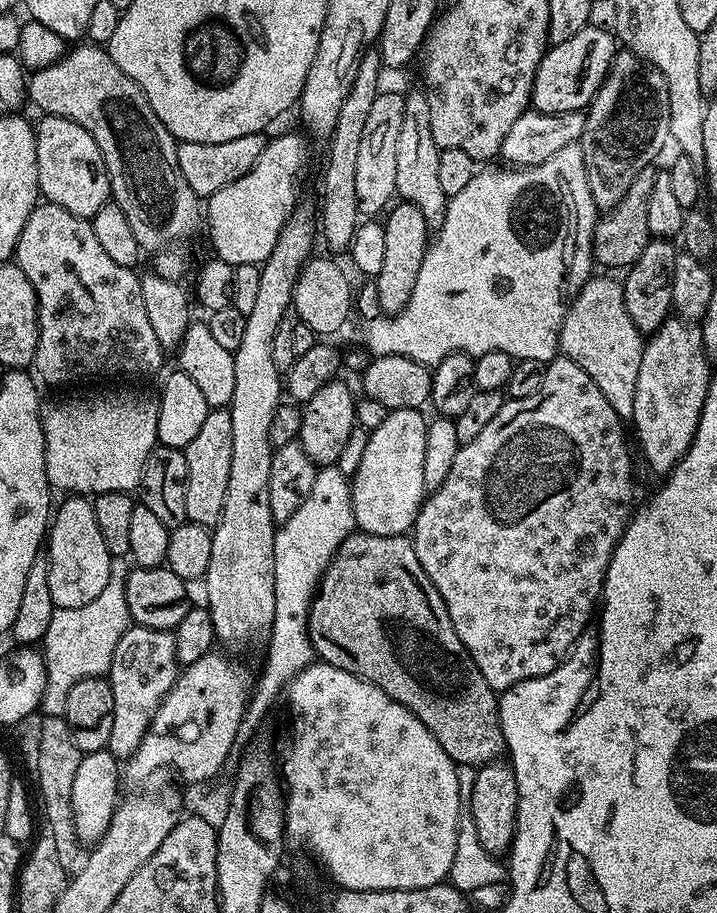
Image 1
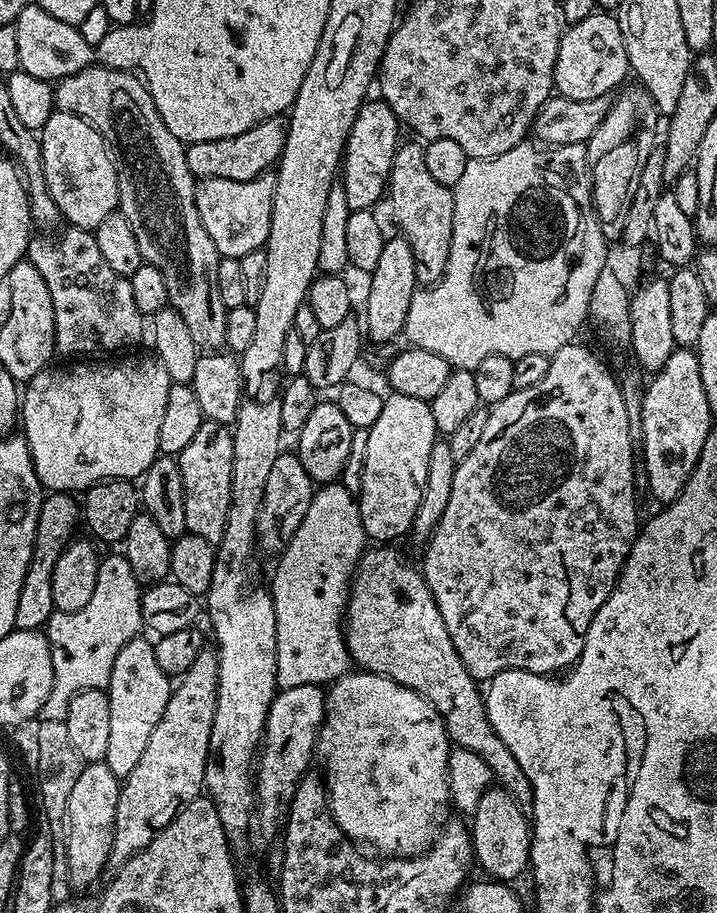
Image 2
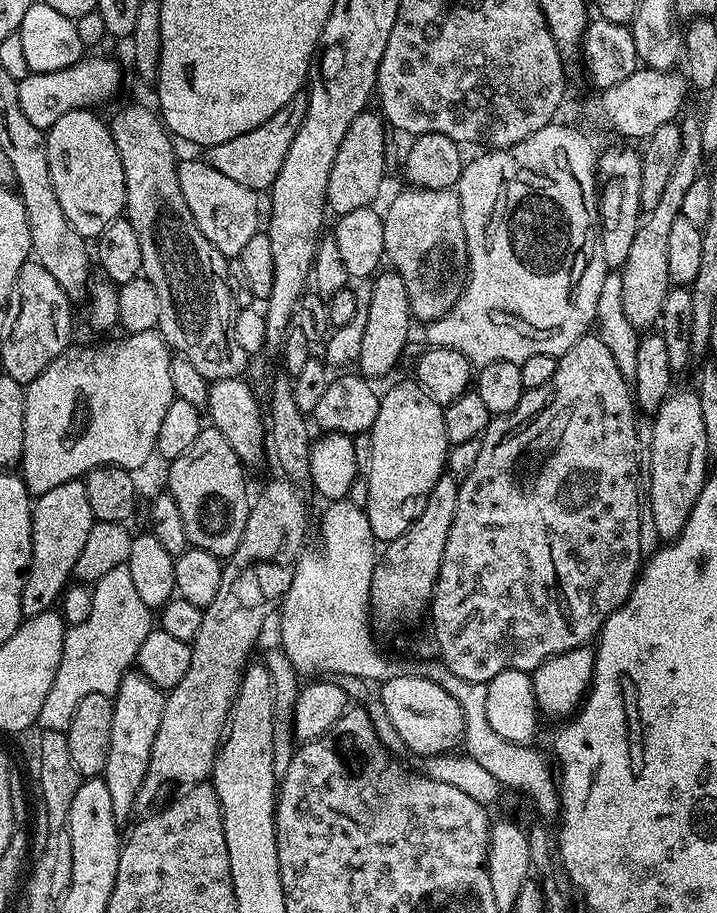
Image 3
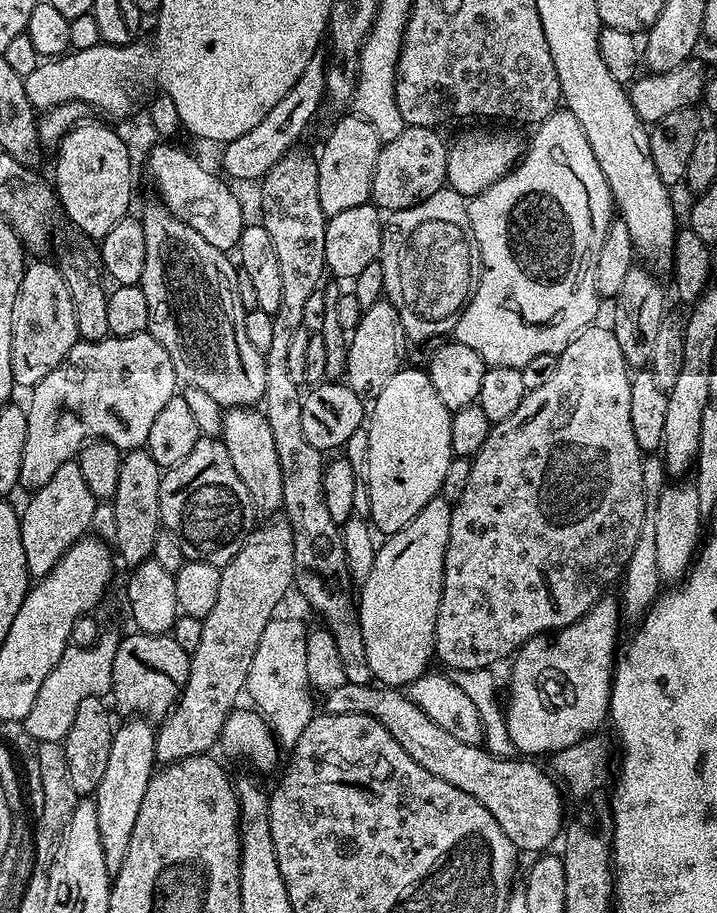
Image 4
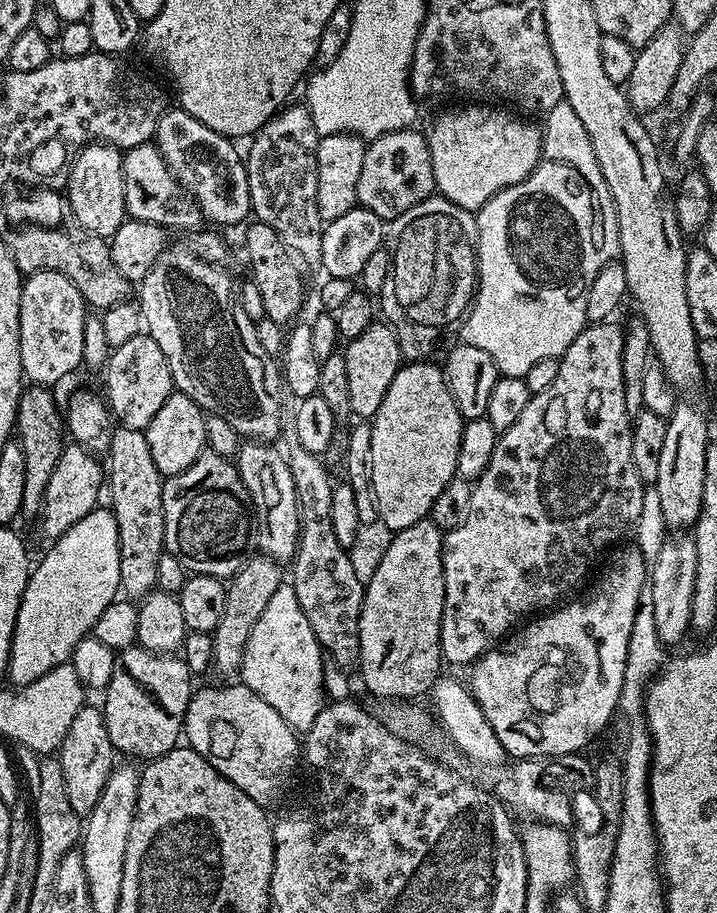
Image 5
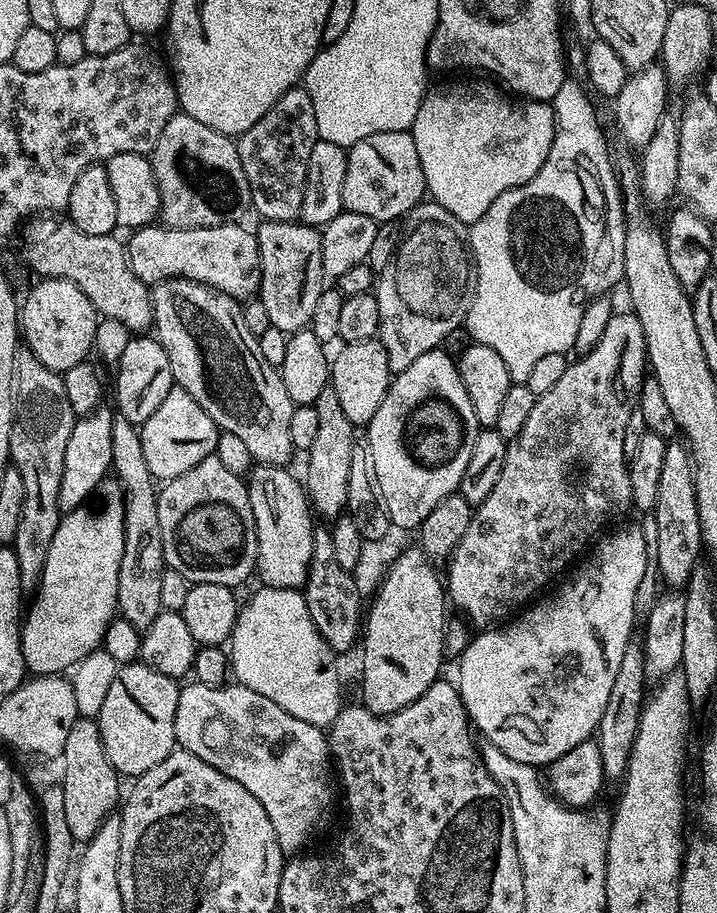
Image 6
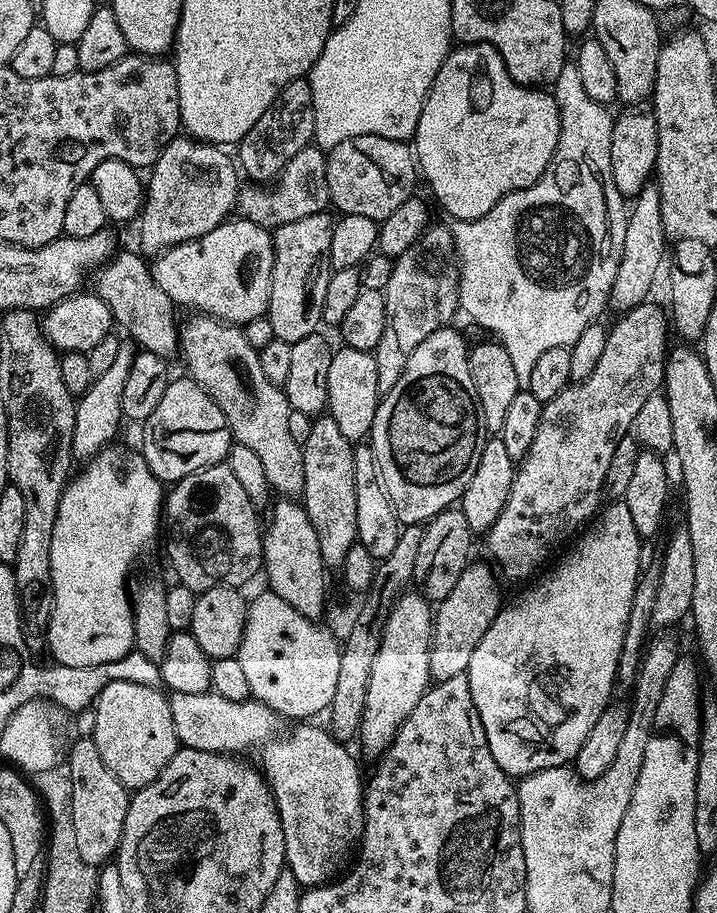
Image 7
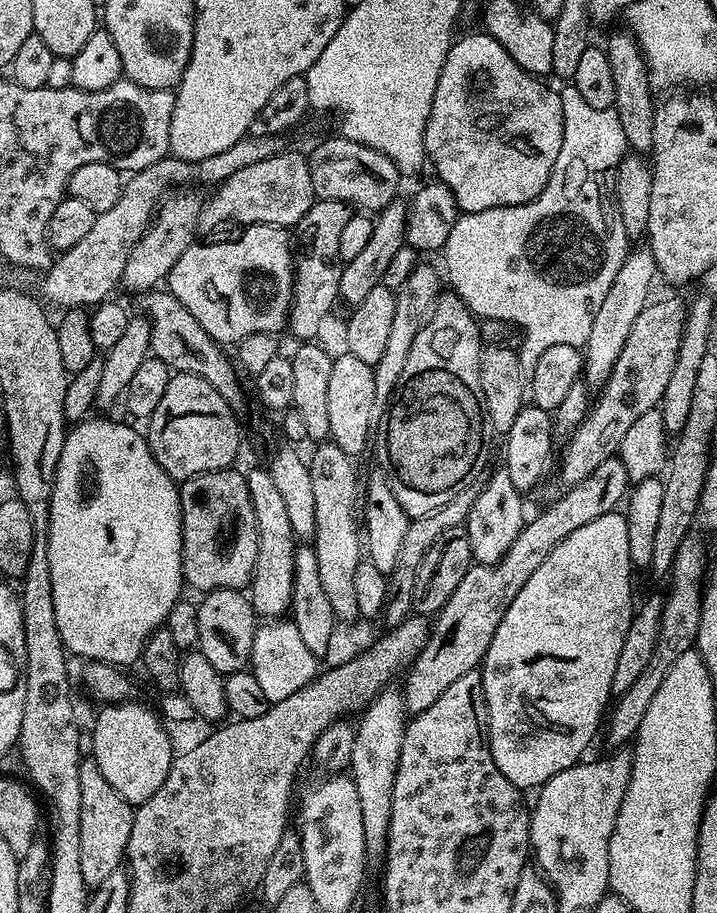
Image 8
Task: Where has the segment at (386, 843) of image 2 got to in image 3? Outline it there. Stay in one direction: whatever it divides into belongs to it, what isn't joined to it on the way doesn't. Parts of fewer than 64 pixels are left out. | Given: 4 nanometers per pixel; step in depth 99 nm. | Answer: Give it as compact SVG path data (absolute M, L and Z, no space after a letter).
M425 676L390 678L382 686L382 700L409 753L417 752L421 758L451 753L464 739L464 715L458 702Z

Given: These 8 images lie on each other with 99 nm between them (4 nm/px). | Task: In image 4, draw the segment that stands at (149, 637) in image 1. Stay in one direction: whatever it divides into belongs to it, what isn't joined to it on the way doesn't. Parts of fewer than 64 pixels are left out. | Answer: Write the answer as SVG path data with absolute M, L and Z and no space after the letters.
M128 718L125 724L115 729L110 742L110 759L106 761L106 770L102 773L102 782L98 782L94 799L98 806L98 834L102 838L102 854L106 854L106 866L109 873L122 866L126 850L130 850L130 834L134 834L134 821L138 818L138 809L142 807L142 798L152 773L157 771L156 728L143 718Z

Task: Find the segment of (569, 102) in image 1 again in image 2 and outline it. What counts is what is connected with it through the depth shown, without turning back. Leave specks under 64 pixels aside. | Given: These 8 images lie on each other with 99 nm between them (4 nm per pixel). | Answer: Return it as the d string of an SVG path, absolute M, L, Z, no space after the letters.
M594 11L582 18L582 22L568 24L563 29L558 46L558 62L554 66L555 91L559 95L567 99L607 96L615 93L629 76L626 42L622 38L620 21L611 11Z

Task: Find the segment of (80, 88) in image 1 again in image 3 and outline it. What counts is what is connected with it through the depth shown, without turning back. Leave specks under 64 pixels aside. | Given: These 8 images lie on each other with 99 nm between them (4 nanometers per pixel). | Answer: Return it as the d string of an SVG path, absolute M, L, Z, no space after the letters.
M131 102L132 104L124 104L110 119L110 127L112 137L114 138L114 146L118 150L118 158L122 158L122 170L126 178L126 219L134 226L134 230L138 234L138 246L140 247L140 266L142 269L143 279L152 283L154 294L158 298L158 322L156 328L169 346L169 349L179 359L190 362L190 366L194 366L194 370L198 370L198 374L204 380L209 382L213 380L225 380L226 378L237 378L241 375L240 372L247 364L250 364L250 358L238 346L238 342L234 342L234 334L232 333L232 317L234 315L234 301L232 291L228 288L230 273L228 273L229 261L220 251L216 249L212 243L206 238L206 234L202 234L202 230L198 230L198 226L194 222L194 218L190 214L190 208L186 206L186 200L182 198L182 186L178 186L178 155L172 149L174 143L173 137L170 135L167 128L164 127L161 117L157 115L153 109L144 107L139 102Z

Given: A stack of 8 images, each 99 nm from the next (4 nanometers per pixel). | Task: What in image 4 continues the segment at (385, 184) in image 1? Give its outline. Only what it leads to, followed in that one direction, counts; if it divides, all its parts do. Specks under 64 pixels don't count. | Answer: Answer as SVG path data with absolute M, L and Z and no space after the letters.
M349 114L344 116L332 128L324 149L318 152L318 202L322 202L325 217L342 214L354 206L369 203L372 195L374 166L382 147L380 135L370 126L368 120L361 116Z

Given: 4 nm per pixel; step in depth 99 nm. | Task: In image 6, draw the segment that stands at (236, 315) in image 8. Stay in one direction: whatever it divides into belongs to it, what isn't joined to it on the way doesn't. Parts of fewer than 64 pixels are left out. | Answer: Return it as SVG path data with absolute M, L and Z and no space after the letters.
M153 222L127 237L128 261L134 274L146 285L155 286L181 276L244 302L255 297L260 287L260 255L255 231L247 232L243 226L239 222L213 228L178 229Z

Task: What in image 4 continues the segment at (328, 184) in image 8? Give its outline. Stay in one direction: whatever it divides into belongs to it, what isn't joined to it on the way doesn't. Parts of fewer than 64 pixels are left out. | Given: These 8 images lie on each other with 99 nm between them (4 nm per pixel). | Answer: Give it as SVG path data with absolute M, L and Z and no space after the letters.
M405 127L398 138L387 141L378 154L372 179L371 203L389 213L399 208L409 208L445 187L448 144L439 136L436 128Z

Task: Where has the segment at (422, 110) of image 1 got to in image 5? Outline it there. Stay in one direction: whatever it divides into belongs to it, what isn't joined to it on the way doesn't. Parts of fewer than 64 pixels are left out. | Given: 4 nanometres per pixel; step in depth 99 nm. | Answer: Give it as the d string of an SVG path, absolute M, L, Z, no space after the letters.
M433 194L428 199L418 202L418 206L410 206L410 210L406 210L406 214L395 216L386 228L386 236L391 244L392 265L390 266L390 274L386 278L386 286L381 288L378 293L378 308L384 311L383 319L393 328L398 338L398 346L400 347L400 355L405 361L420 362L432 352L432 347L436 344L436 339L451 326L452 323L459 321L461 317L467 313L478 287L478 265L476 263L476 218L471 212L467 212L462 206L454 206L454 202L447 200L445 196Z

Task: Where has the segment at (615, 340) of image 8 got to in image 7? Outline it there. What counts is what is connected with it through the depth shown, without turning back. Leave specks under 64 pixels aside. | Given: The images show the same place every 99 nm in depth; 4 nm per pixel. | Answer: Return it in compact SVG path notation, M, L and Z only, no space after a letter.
M649 184L633 199L632 204L634 204L634 206L632 208L631 205L629 211L625 241L623 242L622 254L619 258L618 270L615 272L614 282L611 284L611 298L609 300L609 303L614 308L616 306L620 308L619 311L622 312L628 311L633 308L634 305L643 303L649 297L647 294L656 280L663 258L665 261L667 249L665 244L667 243L667 236L662 226L661 196L659 188L654 184Z

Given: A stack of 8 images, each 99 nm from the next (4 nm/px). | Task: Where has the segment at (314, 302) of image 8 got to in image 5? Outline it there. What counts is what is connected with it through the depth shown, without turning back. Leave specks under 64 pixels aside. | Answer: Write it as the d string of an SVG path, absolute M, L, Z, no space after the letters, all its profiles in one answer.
M252 222L244 232L244 252L248 255L248 268L252 271L249 272L250 278L262 293L265 317L281 326L295 321L304 304L304 280L300 277L300 272L296 269L297 261L287 246L280 241L278 234L274 234L274 230L270 230L270 226Z

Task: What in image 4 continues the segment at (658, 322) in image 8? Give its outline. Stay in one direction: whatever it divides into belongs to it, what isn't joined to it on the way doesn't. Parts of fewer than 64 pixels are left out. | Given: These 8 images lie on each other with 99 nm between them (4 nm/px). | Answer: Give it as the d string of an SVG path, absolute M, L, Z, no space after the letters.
M593 322L584 328L556 356L558 366L554 375L538 390L525 392L518 410L510 414L500 424L493 424L488 431L486 442L471 457L472 469L470 482L462 490L462 498L452 504L450 518L450 542L446 546L444 559L444 585L442 602L436 615L436 650L437 661L444 663L445 669L478 670L491 669L499 660L507 661L528 640L536 636L558 632L560 629L578 622L598 601L605 599L608 587L619 581L627 570L630 556L642 529L643 515L646 514L647 502L644 501L642 480L642 453L638 441L634 439L634 426L630 426L630 369L622 356L621 347L611 327Z

